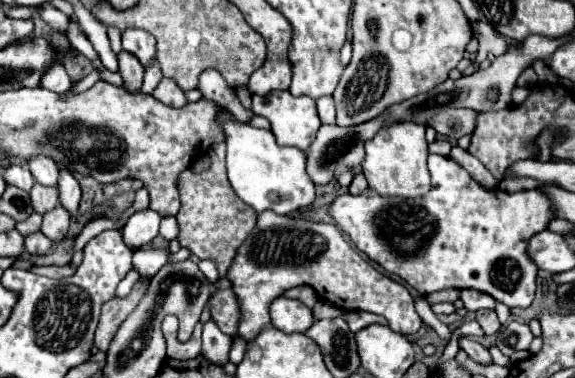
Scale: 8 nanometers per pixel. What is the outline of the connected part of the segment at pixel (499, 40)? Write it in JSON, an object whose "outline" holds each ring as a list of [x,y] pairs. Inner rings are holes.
{"outline":[[[477,20],[475,24],[477,24],[477,36],[475,38],[478,40],[479,48],[473,65],[477,70],[479,65],[487,58],[489,52],[493,52],[495,56],[501,56],[505,52],[507,40],[501,34],[497,34],[487,20]]]}

